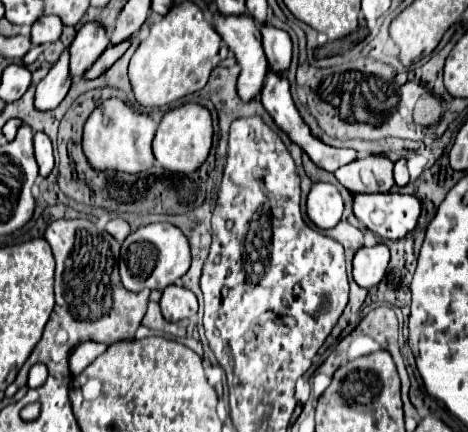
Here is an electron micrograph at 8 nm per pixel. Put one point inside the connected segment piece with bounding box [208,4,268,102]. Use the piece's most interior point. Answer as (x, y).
(240, 33)

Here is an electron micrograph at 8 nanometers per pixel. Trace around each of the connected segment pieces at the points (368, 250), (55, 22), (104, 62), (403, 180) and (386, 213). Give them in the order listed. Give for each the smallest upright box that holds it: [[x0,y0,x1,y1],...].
[[352,242,390,288],[32,16,62,44],[84,40,128,80],[394,158,410,186],[352,194,420,240]]

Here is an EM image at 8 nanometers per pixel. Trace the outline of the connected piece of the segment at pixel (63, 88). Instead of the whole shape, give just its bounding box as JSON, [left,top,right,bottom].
[34,48,72,110]

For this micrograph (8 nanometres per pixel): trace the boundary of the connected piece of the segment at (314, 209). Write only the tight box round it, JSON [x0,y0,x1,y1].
[306,182,344,230]

